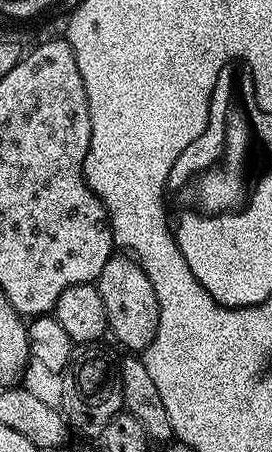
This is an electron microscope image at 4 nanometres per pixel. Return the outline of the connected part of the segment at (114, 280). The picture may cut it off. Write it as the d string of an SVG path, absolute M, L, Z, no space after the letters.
M123 252L116 253L105 264L97 285L101 292L101 300L105 304L110 333L112 335L115 333L116 340L131 349L128 351L146 351L147 346L153 344L157 336L159 301L155 286L142 266L135 261L134 257Z

